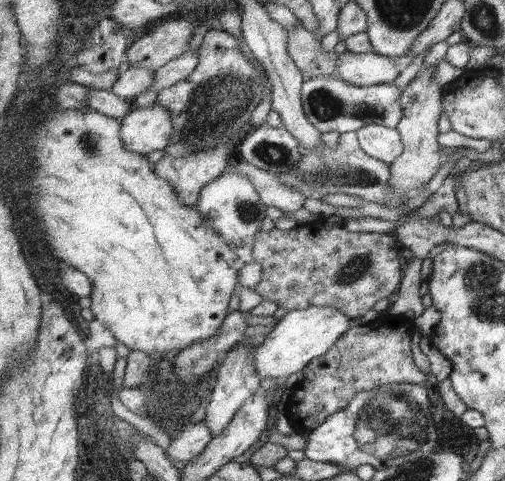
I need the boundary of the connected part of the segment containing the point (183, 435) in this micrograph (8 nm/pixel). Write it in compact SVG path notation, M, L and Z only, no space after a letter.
M203 421L199 424L188 424L184 430L176 434L165 450L169 461L184 461L186 463L198 455L214 437L208 426Z

